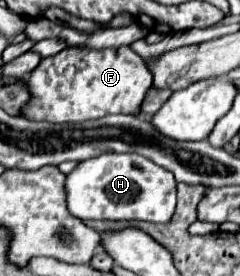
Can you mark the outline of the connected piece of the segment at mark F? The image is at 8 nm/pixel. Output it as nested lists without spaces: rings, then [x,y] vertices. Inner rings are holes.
[[[73,46],[55,56],[43,58],[41,66],[31,72],[29,88],[33,88],[33,96],[37,96],[37,100],[31,98],[25,110],[27,114],[23,116],[49,122],[87,122],[91,118],[103,118],[109,114],[137,114],[151,84],[153,76],[149,76],[145,60],[129,46],[101,50]],[[67,66],[75,68],[73,80],[65,78]]]

